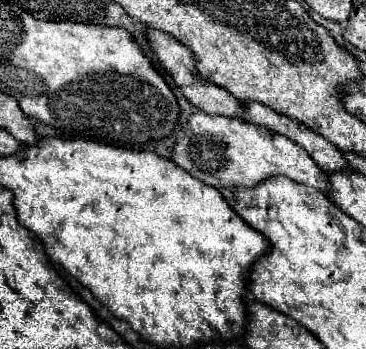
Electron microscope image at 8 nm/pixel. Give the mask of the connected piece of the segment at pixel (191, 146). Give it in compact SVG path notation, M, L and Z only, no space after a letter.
M195 111L183 125L181 135L177 135L173 161L193 177L201 179L205 185L217 189L255 187L265 179L285 175L295 183L315 187L323 193L331 191L329 173L325 173L295 141L289 141L277 133L269 133L269 129L263 125L253 125L231 117L207 115L203 111Z

